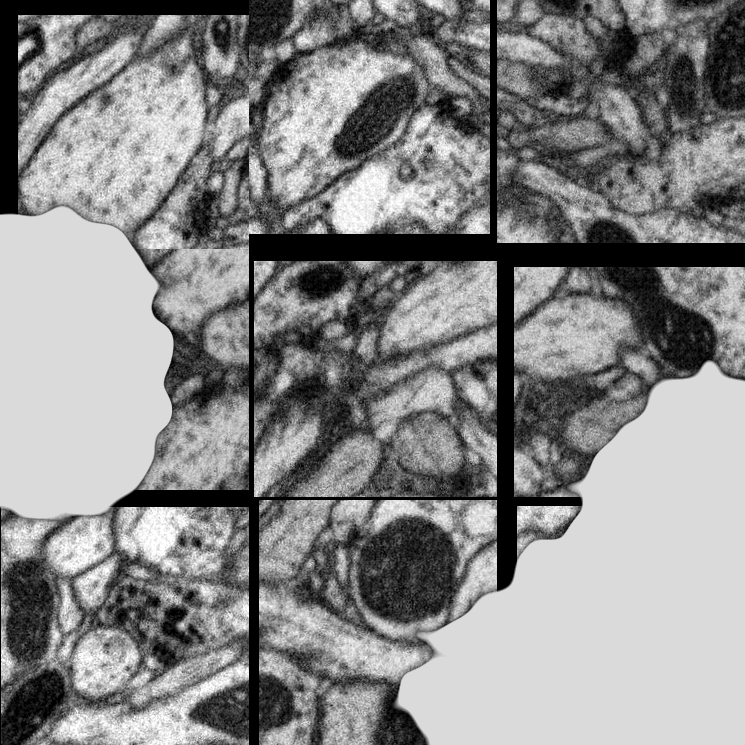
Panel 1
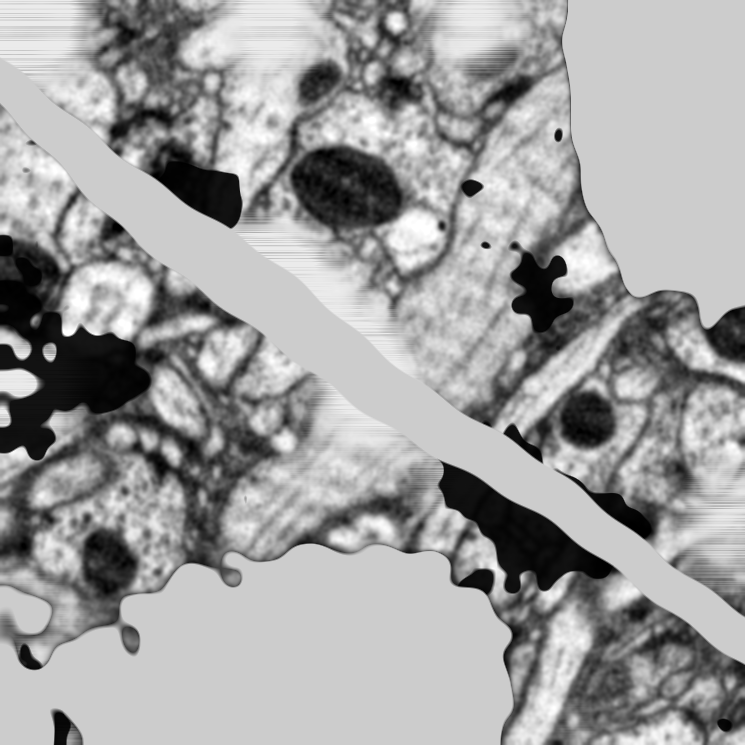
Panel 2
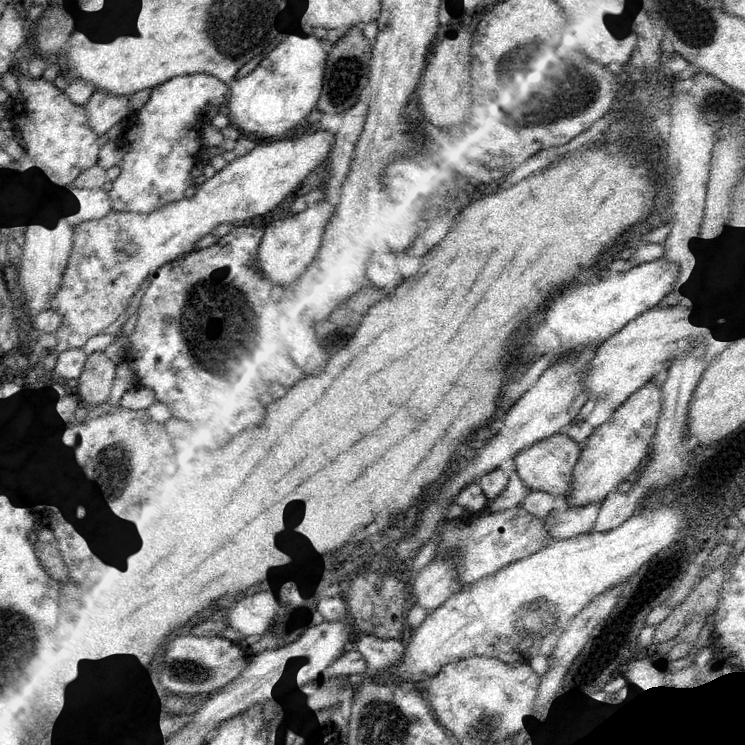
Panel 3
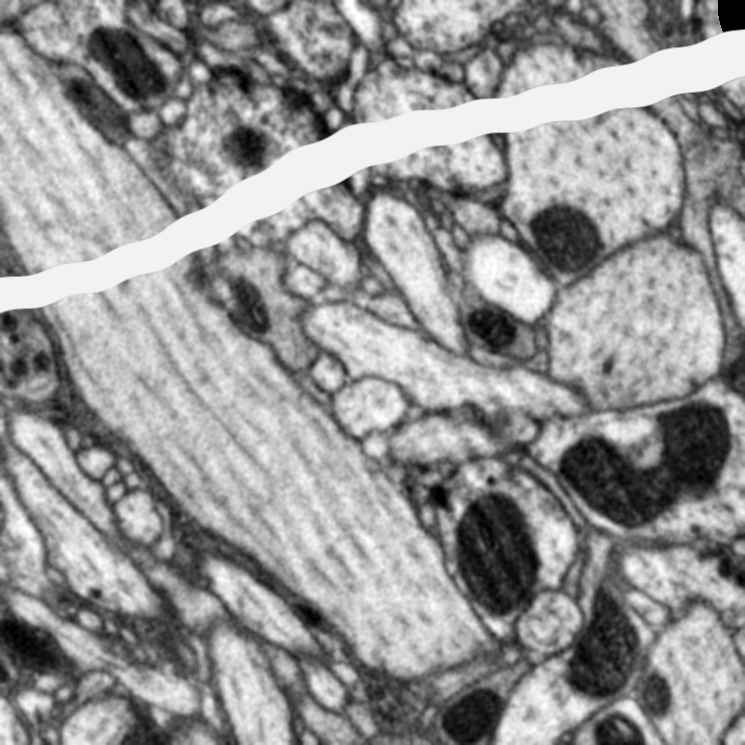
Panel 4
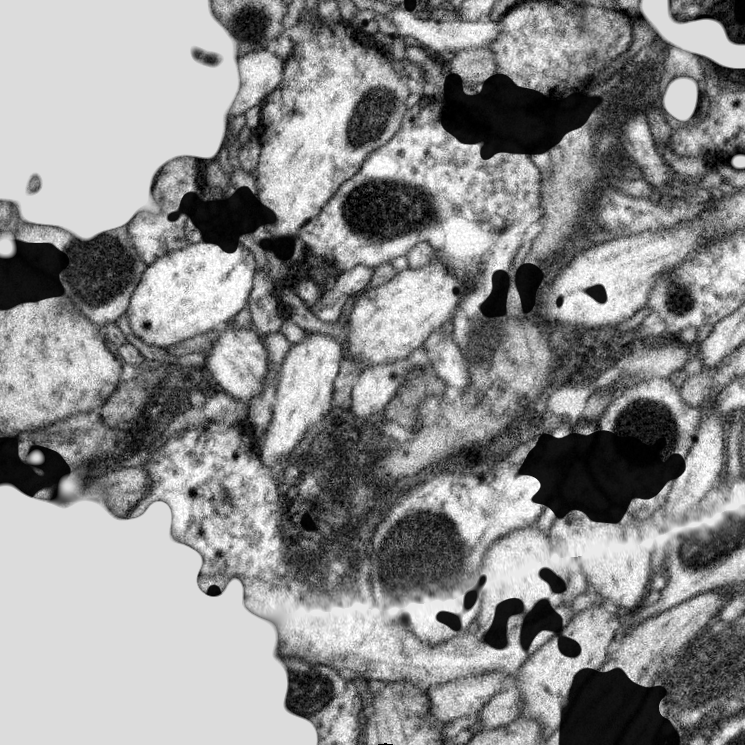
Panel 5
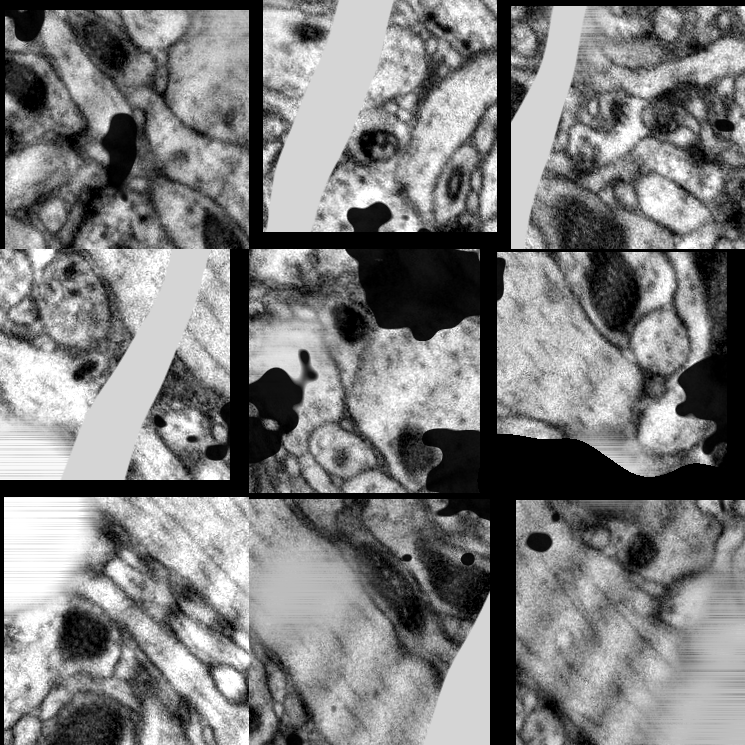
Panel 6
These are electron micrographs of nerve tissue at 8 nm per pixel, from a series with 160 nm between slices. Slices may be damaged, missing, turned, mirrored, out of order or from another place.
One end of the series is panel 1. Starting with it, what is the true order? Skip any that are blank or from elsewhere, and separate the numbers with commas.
1, 5, 2, 3, 4, 6

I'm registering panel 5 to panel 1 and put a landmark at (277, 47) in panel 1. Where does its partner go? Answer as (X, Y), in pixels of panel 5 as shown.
(272, 60)

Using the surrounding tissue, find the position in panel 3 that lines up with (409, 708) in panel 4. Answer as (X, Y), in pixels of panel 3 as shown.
(712, 166)

